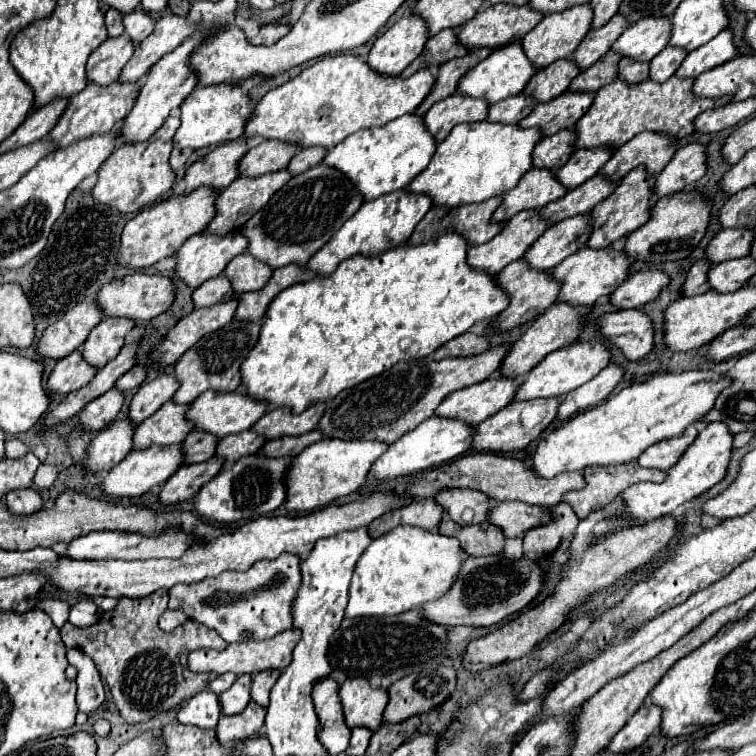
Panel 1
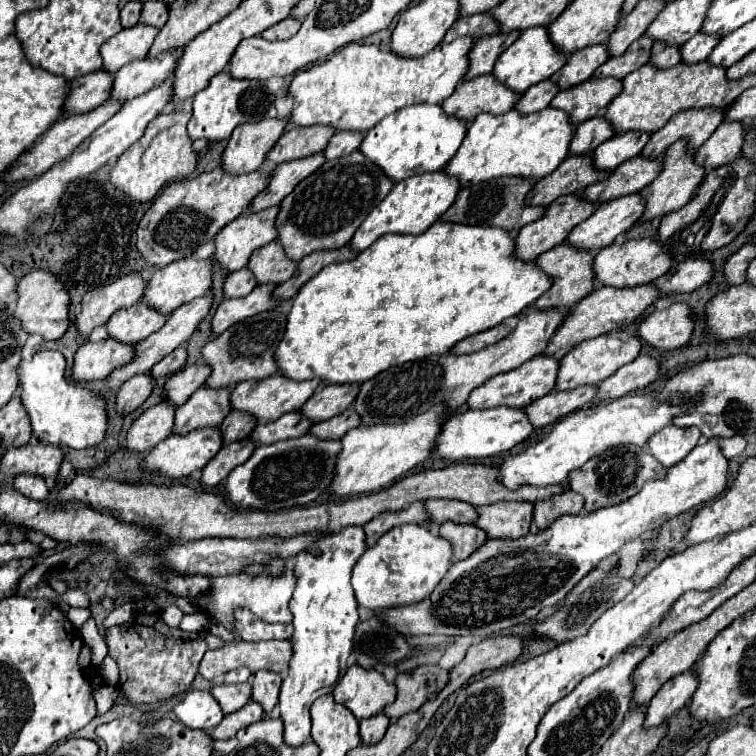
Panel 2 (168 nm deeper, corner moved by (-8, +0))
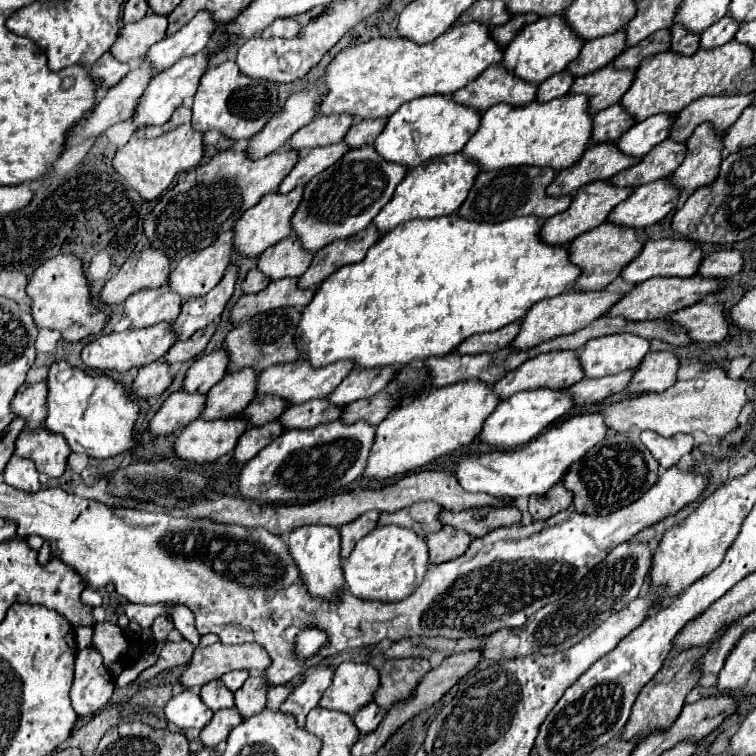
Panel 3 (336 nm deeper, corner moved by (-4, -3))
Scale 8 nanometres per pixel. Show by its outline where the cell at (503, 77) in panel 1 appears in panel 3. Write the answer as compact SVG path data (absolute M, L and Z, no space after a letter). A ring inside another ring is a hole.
M550 16L550 18L538 18L536 22L524 26L524 30L510 42L510 46L504 50L502 66L514 74L516 78L532 84L540 84L546 78L566 70L566 66L578 56L582 48L582 40L572 34L572 30L564 24L564 16Z

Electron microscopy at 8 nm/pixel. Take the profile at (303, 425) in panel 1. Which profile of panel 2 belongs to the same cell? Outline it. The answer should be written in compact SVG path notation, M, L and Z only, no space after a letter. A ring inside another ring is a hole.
M346 383L340 387L320 387L300 411L304 411L304 417L320 423L348 409L354 403L358 391L360 383Z

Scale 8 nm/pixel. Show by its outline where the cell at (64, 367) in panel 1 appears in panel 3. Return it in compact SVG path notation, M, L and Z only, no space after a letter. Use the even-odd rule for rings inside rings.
M156 324L156 326L140 328L140 330L124 330L124 332L114 332L114 334L102 334L100 338L96 338L84 346L82 362L90 370L98 370L104 374L126 372L130 368L140 368L140 366L146 366L146 364L162 358L174 342L176 342L176 338L170 330L170 324Z

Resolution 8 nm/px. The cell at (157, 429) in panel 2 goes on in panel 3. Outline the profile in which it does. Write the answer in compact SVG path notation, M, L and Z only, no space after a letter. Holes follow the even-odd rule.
M182 390L170 394L150 420L148 424L150 434L158 438L182 430L186 424L190 424L200 416L202 404L204 404L202 394L186 394Z

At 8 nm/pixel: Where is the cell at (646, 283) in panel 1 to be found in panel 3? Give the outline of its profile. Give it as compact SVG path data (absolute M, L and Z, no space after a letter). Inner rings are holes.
M720 250L714 254L708 254L700 262L700 270L696 276L702 278L716 278L716 280L726 280L736 276L742 270L742 254L738 250Z

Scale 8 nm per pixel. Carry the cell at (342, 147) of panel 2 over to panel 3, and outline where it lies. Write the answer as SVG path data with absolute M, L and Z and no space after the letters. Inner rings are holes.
M386 120L380 122L354 122L348 130L348 134L344 136L344 144L348 148L360 148L366 144L372 144L376 140L376 134L380 134L380 130L384 128Z

